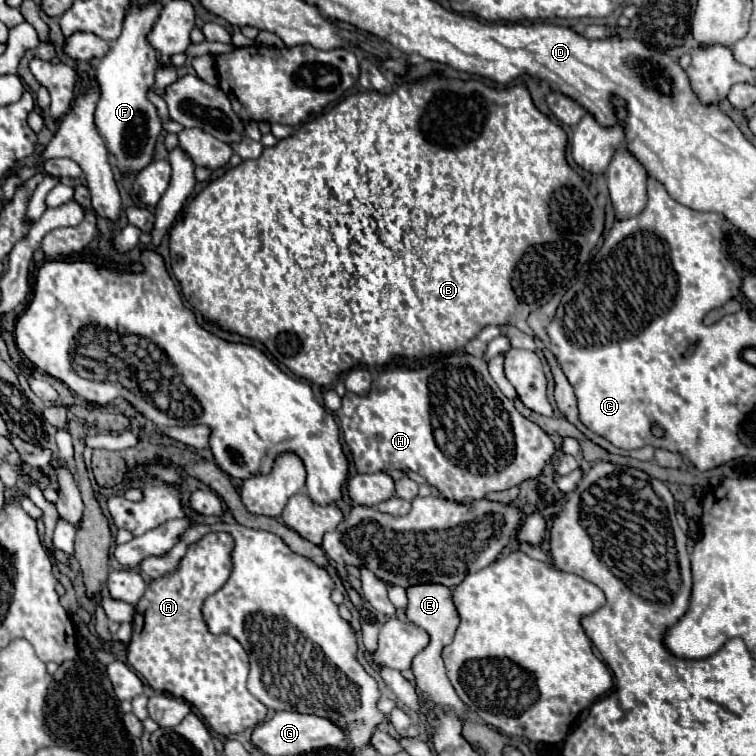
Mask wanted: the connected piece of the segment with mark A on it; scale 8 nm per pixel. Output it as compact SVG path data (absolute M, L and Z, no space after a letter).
M222 531L208 533L200 541L192 543L186 551L184 559L180 561L178 569L174 569L172 573L168 573L160 579L154 579L148 585L144 597L136 605L136 621L134 621L134 629L132 629L132 637L130 637L130 645L128 645L128 663L132 665L132 669L138 675L142 675L148 681L148 685L154 691L166 691L174 697L182 697L192 707L196 707L198 713L202 713L206 723L216 733L220 733L224 737L228 737L232 733L242 733L248 727L254 729L258 723L262 723L266 719L266 713L268 713L264 703L260 703L246 687L250 665L248 665L248 655L246 655L244 647L234 637L212 635L204 627L204 621L200 615L202 601L208 595L216 593L226 583L226 579L232 571L232 563L230 563L232 547L234 547L232 535L222 533Z

